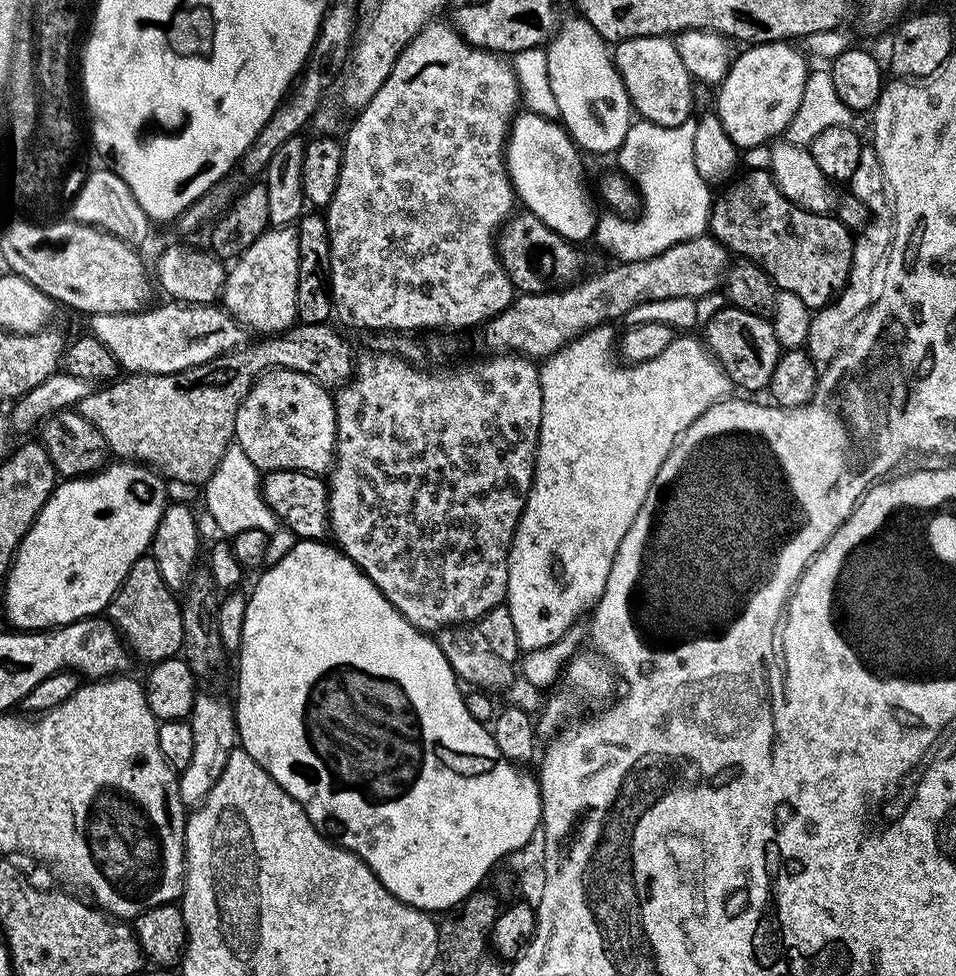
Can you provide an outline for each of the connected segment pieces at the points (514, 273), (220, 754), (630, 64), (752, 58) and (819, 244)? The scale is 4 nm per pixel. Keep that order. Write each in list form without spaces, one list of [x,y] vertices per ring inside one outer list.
[[[527,210],[517,211],[509,216],[496,237],[498,258],[513,289],[520,294],[551,292],[561,286],[571,285],[581,275],[580,252],[576,248],[579,247],[573,241],[550,230],[550,226],[542,222],[542,218]]]
[[[197,695],[190,717],[194,734],[194,754],[190,757],[190,766],[179,769],[180,797],[185,806],[200,804],[214,790],[214,782],[222,778],[230,754],[238,747],[236,714],[231,703],[219,700],[216,696]]]
[[[666,36],[630,38],[615,45],[614,59],[628,91],[635,115],[662,127],[680,126],[692,120],[694,79],[678,56],[673,41]]]
[[[792,42],[753,44],[731,61],[724,80],[718,85],[720,93],[714,96],[714,113],[737,145],[767,145],[783,137],[790,126],[790,118],[794,118],[794,110],[802,102],[802,90],[810,71],[809,57],[796,47]]]
[[[771,171],[748,172],[741,180],[733,179],[732,188],[717,195],[712,201],[707,231],[729,253],[737,257],[753,260],[768,277],[776,283],[781,292],[798,294],[809,310],[824,308],[839,296],[848,280],[852,265],[853,233],[836,219],[835,215],[822,212],[807,212],[790,202],[776,187]]]

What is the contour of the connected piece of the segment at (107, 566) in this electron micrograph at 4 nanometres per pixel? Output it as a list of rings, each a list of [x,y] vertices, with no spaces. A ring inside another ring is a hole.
[[[112,462],[91,476],[68,478],[57,483],[56,489],[52,491],[52,497],[44,503],[42,510],[36,516],[36,521],[32,523],[30,530],[22,538],[12,567],[6,573],[8,581],[4,584],[4,612],[8,615],[9,622],[12,623],[9,625],[16,630],[51,630],[57,626],[72,624],[76,620],[99,617],[107,609],[116,591],[122,586],[130,566],[134,566],[134,562],[151,549],[152,539],[158,530],[158,522],[170,500],[164,484],[166,485],[165,477],[139,462]]]

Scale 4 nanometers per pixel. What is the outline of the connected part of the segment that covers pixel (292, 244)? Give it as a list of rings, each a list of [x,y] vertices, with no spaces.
[[[269,227],[268,231],[227,269],[222,307],[245,329],[261,328],[264,334],[284,334],[297,323],[298,234],[296,228]]]

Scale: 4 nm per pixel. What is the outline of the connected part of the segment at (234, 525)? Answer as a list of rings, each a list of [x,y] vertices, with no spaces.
[[[235,444],[227,448],[214,474],[205,481],[202,491],[206,508],[223,535],[233,536],[250,529],[262,530],[263,533],[272,535],[280,526],[279,520],[266,505],[260,470],[243,453],[242,448]]]

